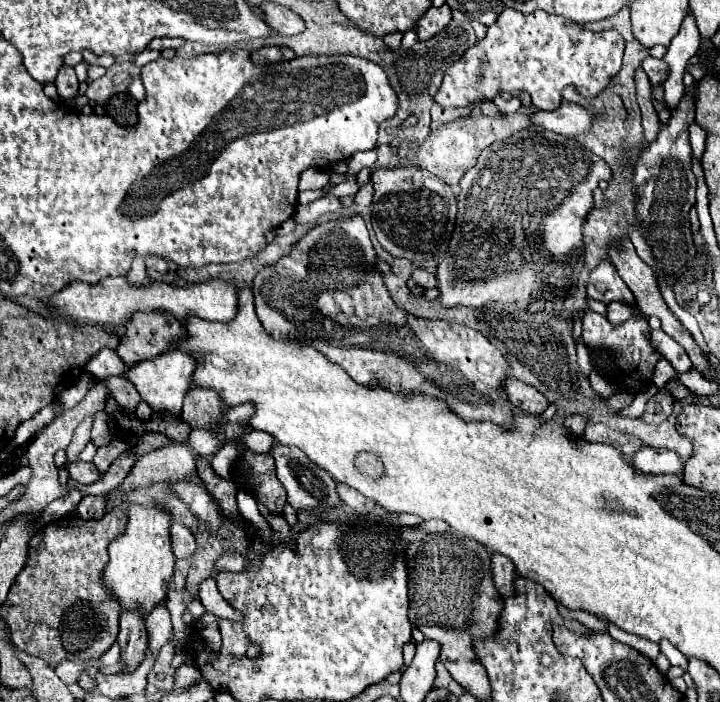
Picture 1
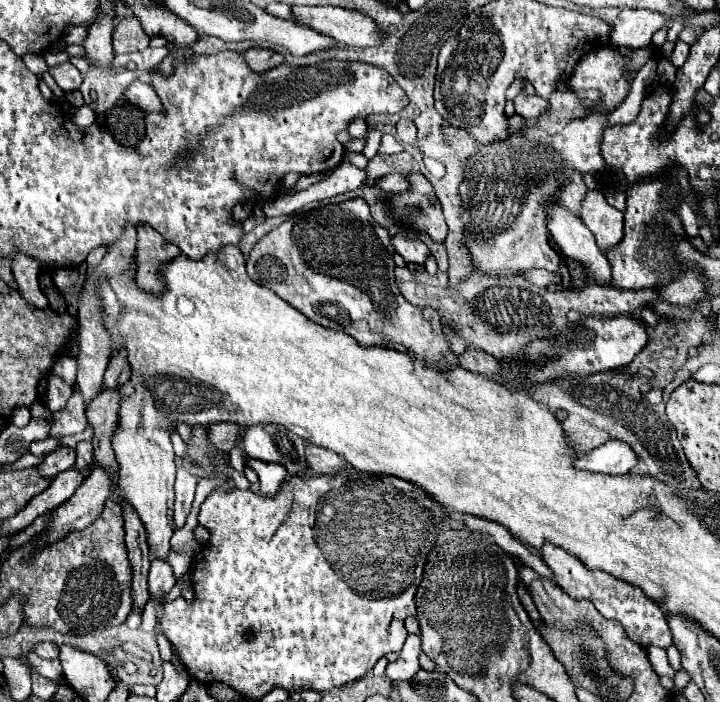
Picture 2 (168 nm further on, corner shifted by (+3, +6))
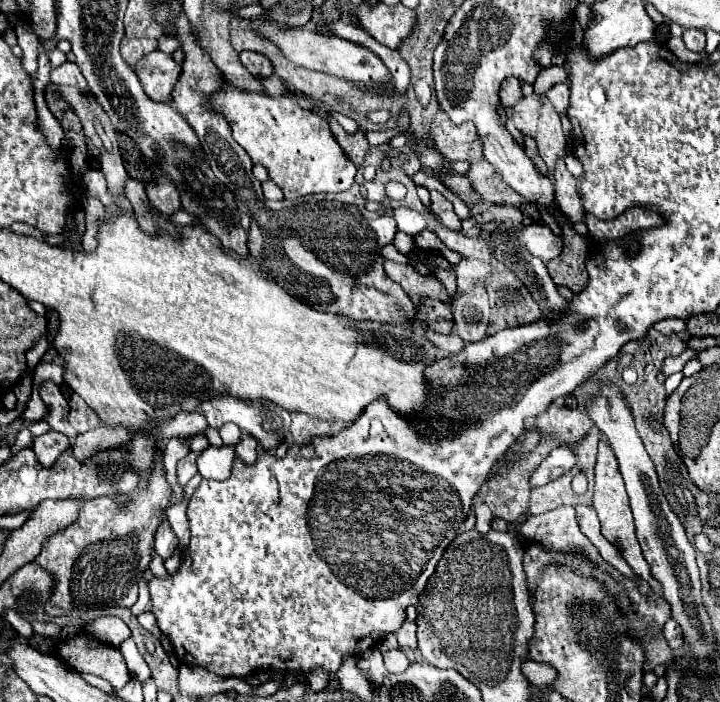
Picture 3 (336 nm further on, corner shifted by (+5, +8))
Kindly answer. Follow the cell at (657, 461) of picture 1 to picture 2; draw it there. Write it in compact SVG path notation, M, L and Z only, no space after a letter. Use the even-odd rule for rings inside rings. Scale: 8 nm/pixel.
M609 440L603 446L595 448L593 452L579 458L577 468L585 468L591 472L603 472L603 474L627 474L631 468L639 464L637 454L629 448L629 444L621 440Z

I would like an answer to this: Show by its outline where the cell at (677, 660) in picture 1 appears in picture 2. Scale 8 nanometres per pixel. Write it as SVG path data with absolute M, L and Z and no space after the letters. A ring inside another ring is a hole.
M545 544L541 550L541 558L545 560L545 564L553 570L557 584L573 598L587 598L593 602L593 606L605 616L605 618L613 618L617 620L627 636L631 640L635 640L637 644L641 644L643 648L647 646L657 646L667 650L673 644L673 636L669 636L669 624L667 618L663 616L663 612L659 610L657 604L653 604L637 586L625 584L621 580L615 580L613 576L605 574L605 572L597 572L597 570L587 570L577 558L569 556L565 550L553 546L553 544Z

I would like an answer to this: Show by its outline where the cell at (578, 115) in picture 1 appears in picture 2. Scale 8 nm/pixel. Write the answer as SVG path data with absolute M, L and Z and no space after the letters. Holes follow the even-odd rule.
M519 94L513 102L515 102L515 112L519 116L523 116L527 122L533 122L533 120L541 118L541 114L545 114L549 110L549 102L539 98L539 96Z

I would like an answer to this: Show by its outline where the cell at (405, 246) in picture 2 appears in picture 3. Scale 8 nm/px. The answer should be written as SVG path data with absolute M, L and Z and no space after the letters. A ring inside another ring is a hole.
M397 206L393 210L393 218L397 220L397 228L405 234L411 234L411 236L415 236L427 228L423 214L413 208L407 208L407 206Z

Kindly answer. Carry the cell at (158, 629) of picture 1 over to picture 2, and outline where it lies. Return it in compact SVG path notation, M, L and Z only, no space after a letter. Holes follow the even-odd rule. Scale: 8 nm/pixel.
M153 560L151 570L149 570L149 596L157 604L163 604L167 592L171 592L173 586L175 586L175 576L169 562Z

